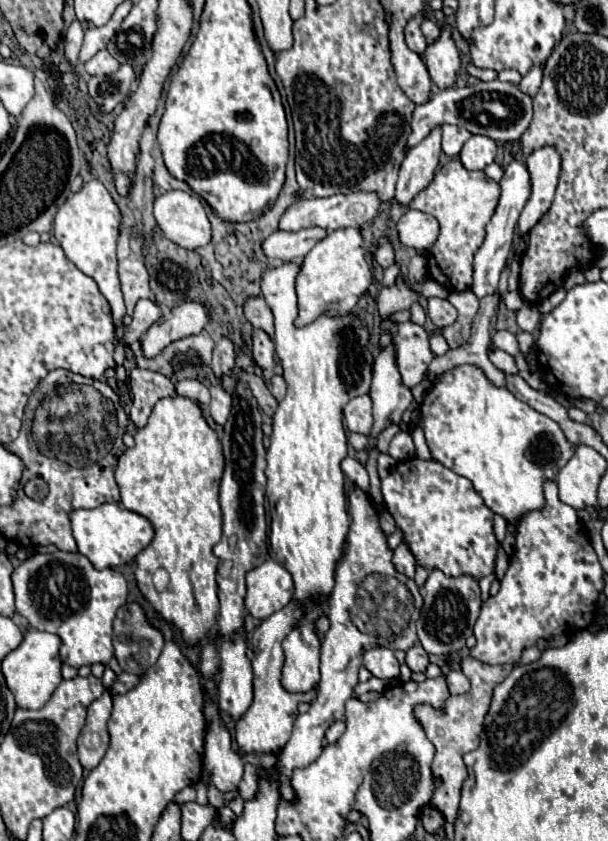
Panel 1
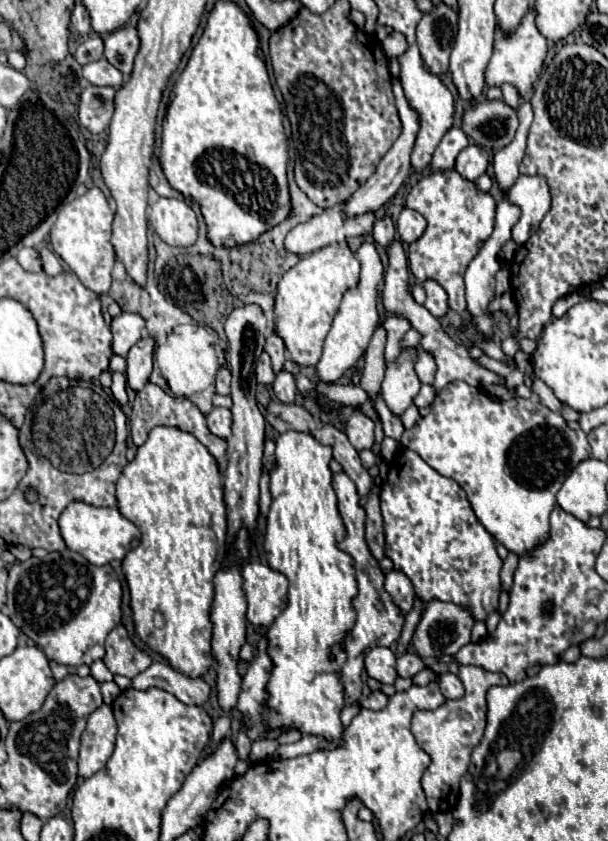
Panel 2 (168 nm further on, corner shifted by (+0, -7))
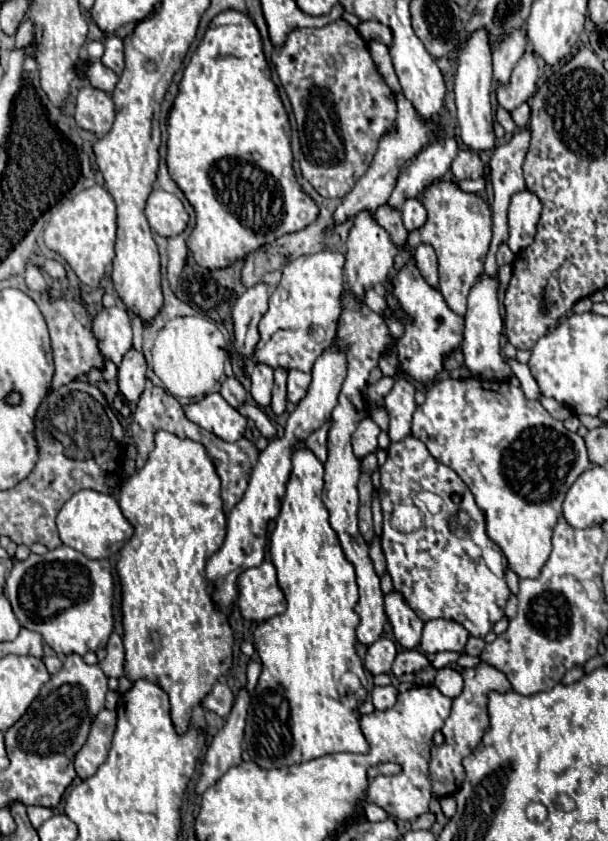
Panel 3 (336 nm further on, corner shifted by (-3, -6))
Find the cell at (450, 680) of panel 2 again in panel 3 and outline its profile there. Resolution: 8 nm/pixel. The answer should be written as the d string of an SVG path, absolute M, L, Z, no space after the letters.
M443 667L443 669L437 671L435 687L437 687L443 695L455 699L455 697L459 697L461 691L463 691L463 677L461 677L459 671L455 671L455 669L451 669L451 667Z

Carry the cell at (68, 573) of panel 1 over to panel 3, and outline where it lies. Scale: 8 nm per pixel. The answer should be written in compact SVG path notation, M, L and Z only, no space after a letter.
M57 547L47 551L45 555L29 555L25 561L17 561L11 575L7 577L5 597L9 599L15 617L19 619L21 627L35 631L43 637L43 641L57 653L57 655L85 655L89 651L105 649L107 639L113 631L113 575L111 565L107 559L93 561L85 555L77 553L71 547Z

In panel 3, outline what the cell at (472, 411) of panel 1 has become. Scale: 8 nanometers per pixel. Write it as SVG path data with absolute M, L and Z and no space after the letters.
M469 377L469 379L445 379L445 381L437 383L431 391L427 391L427 401L425 401L421 407L415 409L411 435L413 435L415 439L421 439L421 441L427 445L429 453L431 453L439 463L451 467L451 469L463 479L463 483L471 489L471 493L475 495L477 507L479 507L479 509L483 511L483 515L485 515L489 539L493 539L493 541L501 547L501 551L505 553L505 557L507 557L507 561L509 561L509 567L519 575L519 579L523 579L523 577L531 577L531 579L533 579L535 575L539 575L543 563L545 563L545 561L549 559L549 555L551 555L551 533L553 533L553 527L555 527L555 523L557 523L557 519L559 519L559 515L561 515L561 503L563 503L563 499L565 499L565 493L569 491L571 483L573 483L587 467L591 467L591 463L587 461L587 447L585 447L583 437L577 435L577 433L571 433L569 429L565 429L565 425L563 425L561 421L557 421L555 417L551 417L551 415L543 409L543 405L541 405L539 401L529 401L529 399L523 395L523 391L521 391L519 387L515 387L515 385L507 383L507 381L491 381L491 389L487 389L487 387L485 387L485 381L475 379L475 377Z

